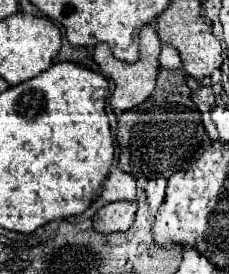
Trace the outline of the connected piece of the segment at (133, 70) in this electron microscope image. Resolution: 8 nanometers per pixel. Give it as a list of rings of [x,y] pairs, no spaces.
[[[145,25],[139,33],[139,61],[137,63],[123,63],[119,59],[115,59],[107,43],[99,43],[93,49],[93,61],[101,67],[103,73],[109,73],[109,77],[115,81],[115,91],[109,97],[109,103],[113,109],[127,111],[127,109],[143,103],[151,95],[151,91],[155,89],[155,77],[159,71],[159,59],[157,59],[159,49],[161,49],[161,41],[159,41],[153,25]]]

